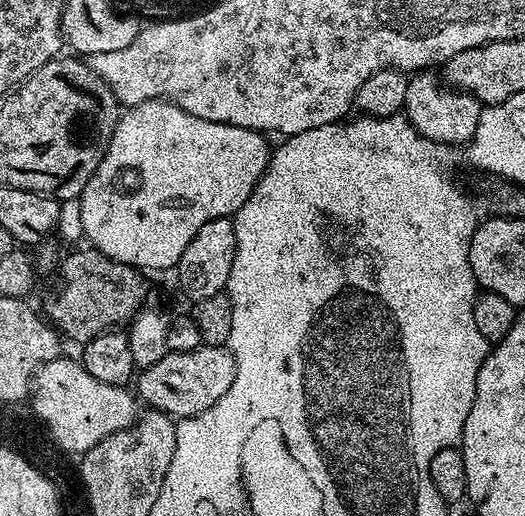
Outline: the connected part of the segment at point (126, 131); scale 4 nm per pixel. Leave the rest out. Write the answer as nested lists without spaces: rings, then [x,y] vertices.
[[[167,99],[142,101],[127,108],[116,123],[98,169],[94,169],[94,177],[86,181],[78,200],[80,227],[92,242],[89,244],[106,257],[145,272],[171,272],[206,221],[227,219],[242,209],[268,168],[270,146],[264,139],[258,131],[194,117]]]

